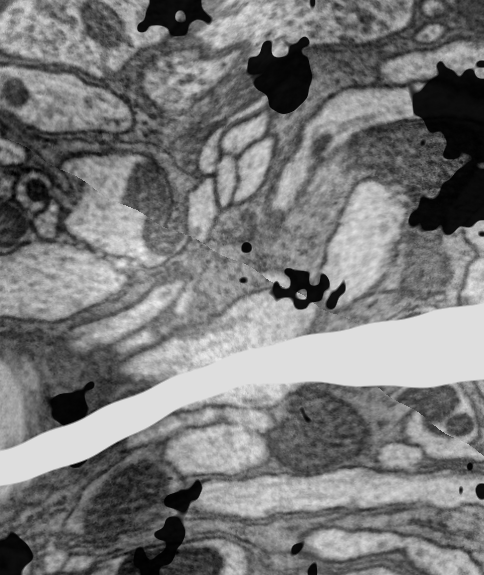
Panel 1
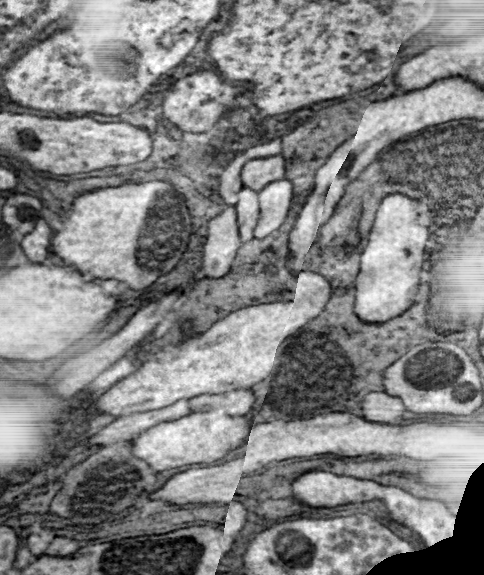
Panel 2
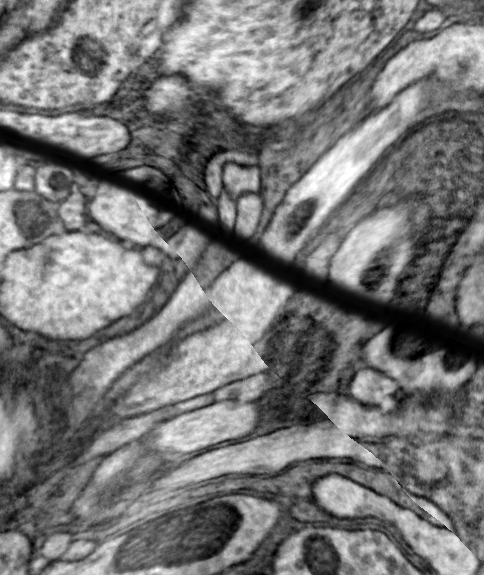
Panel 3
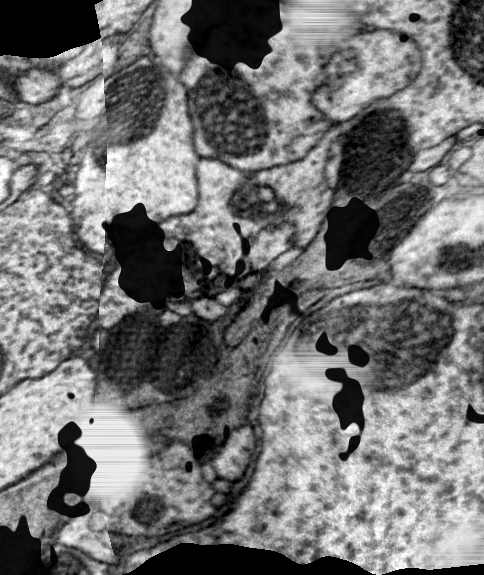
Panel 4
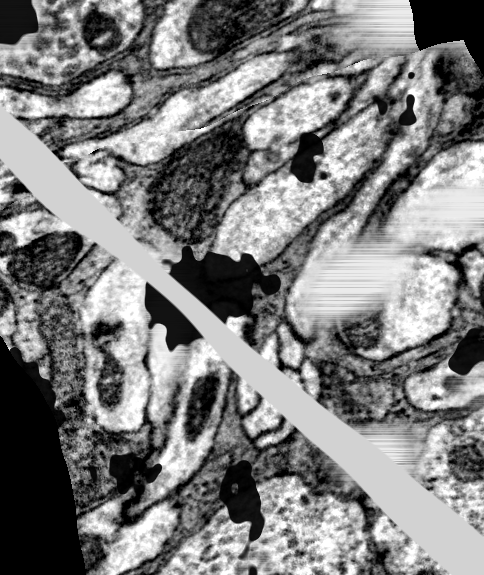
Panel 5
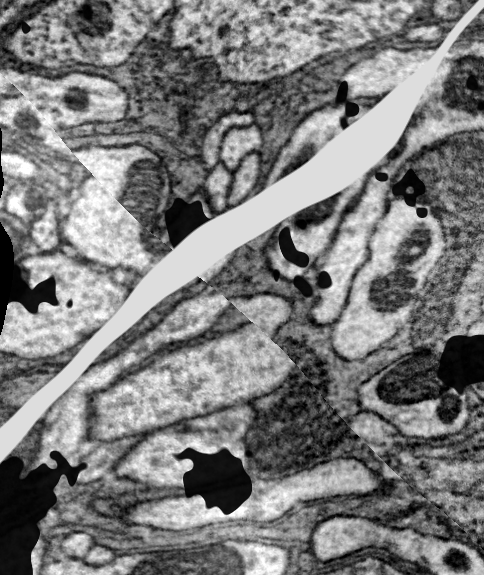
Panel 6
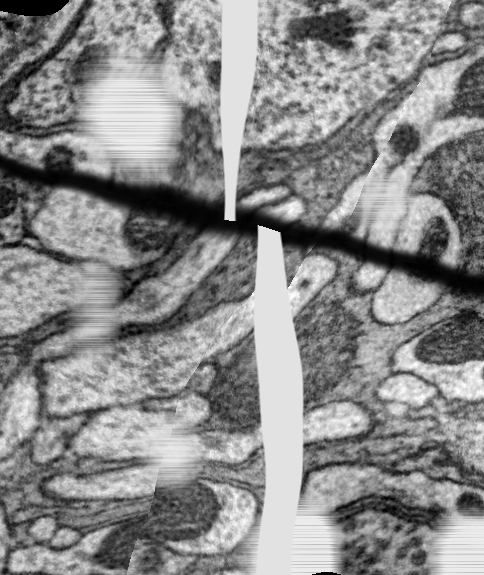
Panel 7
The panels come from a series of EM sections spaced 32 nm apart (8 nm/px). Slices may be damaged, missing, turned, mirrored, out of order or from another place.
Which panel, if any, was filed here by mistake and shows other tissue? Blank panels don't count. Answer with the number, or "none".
4

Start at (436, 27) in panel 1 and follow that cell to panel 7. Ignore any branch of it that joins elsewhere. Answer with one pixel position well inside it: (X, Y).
(453, 41)

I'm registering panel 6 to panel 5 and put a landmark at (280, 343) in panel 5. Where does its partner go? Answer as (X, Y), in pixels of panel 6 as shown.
(229, 191)

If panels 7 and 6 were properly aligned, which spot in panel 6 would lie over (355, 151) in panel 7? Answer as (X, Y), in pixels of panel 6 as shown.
(317, 89)

